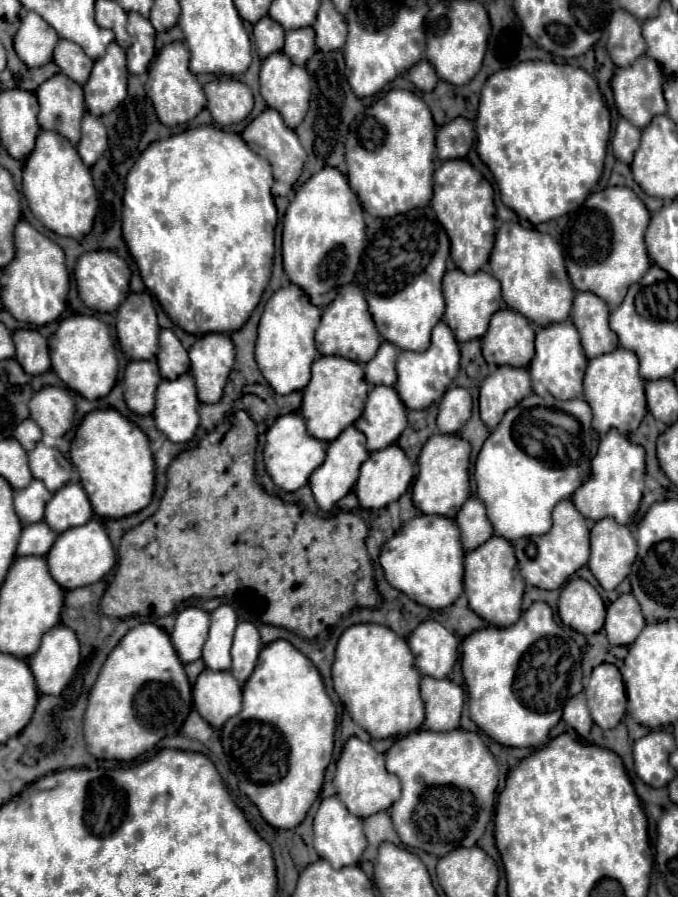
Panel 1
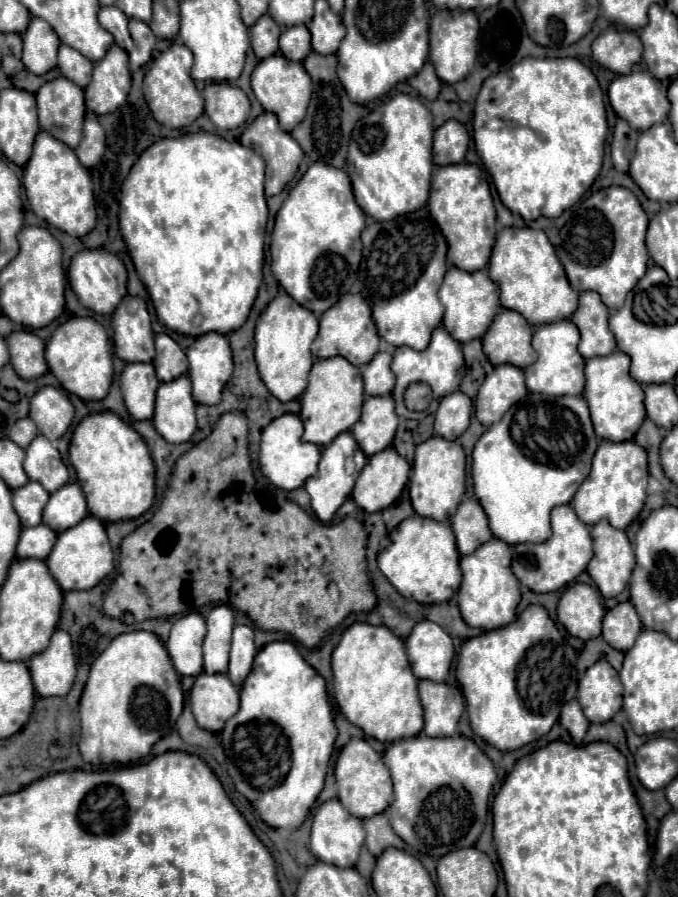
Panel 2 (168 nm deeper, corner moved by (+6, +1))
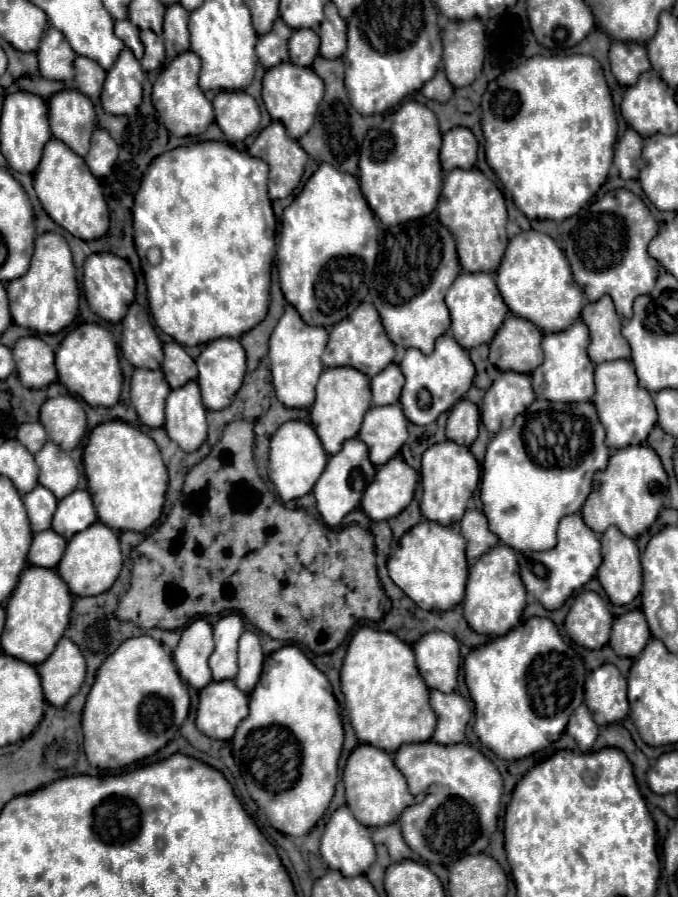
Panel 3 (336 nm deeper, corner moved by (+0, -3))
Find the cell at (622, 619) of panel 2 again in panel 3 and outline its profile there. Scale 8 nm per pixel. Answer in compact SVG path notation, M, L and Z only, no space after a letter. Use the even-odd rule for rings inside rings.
M631 610L615 620L609 646L615 650L617 656L637 658L645 648L645 644L649 642L649 638L651 638L651 632L643 612Z

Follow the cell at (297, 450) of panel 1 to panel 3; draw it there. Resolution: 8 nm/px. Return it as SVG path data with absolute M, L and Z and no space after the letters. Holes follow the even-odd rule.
M293 420L289 424L283 424L271 438L271 456L269 456L269 478L275 484L275 490L279 492L283 502L301 498L309 494L325 470L327 464L327 452L323 450L317 434L307 422Z

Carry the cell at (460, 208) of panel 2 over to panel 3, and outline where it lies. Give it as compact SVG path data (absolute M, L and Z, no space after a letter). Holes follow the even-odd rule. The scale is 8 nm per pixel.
M455 168L445 176L441 200L437 206L441 224L449 228L457 242L459 264L465 272L495 272L507 248L507 208L499 188L481 170Z

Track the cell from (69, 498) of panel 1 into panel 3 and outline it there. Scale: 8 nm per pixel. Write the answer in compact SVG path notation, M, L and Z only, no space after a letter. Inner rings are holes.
M75 490L57 504L57 512L53 514L53 530L67 540L71 540L77 532L89 528L97 522L97 514L91 502L89 492Z

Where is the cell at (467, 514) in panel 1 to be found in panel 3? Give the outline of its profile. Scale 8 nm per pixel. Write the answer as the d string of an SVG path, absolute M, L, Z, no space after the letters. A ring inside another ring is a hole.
M467 510L461 520L461 534L469 540L467 558L477 560L489 548L499 544L499 538L489 530L485 514L479 510Z

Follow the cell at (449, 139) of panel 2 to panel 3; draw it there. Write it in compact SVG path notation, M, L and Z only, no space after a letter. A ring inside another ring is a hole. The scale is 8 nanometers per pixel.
M453 128L443 134L441 166L445 172L453 168L473 168L477 160L477 138L469 128Z

